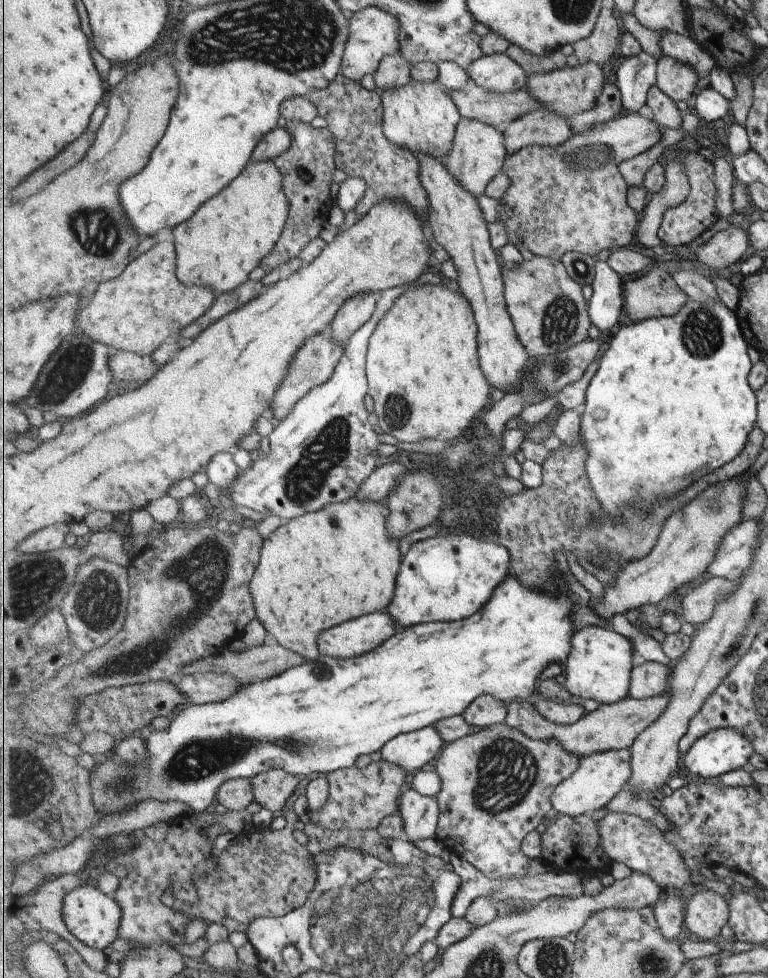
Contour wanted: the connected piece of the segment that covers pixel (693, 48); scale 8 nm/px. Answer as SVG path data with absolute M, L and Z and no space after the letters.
M665 30L660 34L660 46L663 54L690 64L700 74L701 79L715 66L716 58L691 37Z

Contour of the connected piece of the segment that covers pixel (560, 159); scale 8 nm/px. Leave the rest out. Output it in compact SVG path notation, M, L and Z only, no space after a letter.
M626 112L617 118L595 123L590 131L573 135L564 146L559 145L558 147L552 147L551 145L533 145L522 148L514 153L508 152L501 174L509 179L510 185L506 195L498 199L500 207L498 208L497 222L501 223L507 229L509 244L512 243L515 247L519 246L519 248L527 248L535 257L547 257L558 261L562 261L568 252L585 253L586 255L597 257L601 251L613 251L631 246L633 242L637 241L637 230L643 218L643 214L637 209L634 209L628 200L630 186L625 180L623 173L620 171L620 164L627 159L635 158L651 145L654 145L660 139L658 128L661 128L661 126L659 126L656 121L643 118L643 116L640 116L638 113Z

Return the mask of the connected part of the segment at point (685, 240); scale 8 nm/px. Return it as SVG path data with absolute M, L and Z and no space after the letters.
M690 150L686 159L686 173L688 174L691 192L687 200L677 207L673 207L666 213L663 226L660 228L660 240L667 245L697 244L701 236L719 220L717 208L715 208L715 196L718 195L716 185L716 167L706 160L697 150Z

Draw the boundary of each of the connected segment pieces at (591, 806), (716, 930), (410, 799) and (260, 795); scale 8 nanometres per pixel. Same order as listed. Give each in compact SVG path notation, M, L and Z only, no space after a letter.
M615 749L596 752L583 757L580 767L575 774L564 780L552 796L555 812L563 815L578 817L590 814L593 810L600 810L607 806L621 790L627 788L632 773L632 752L630 749Z
M700 890L686 906L686 927L703 940L713 940L721 934L731 919L729 898L713 890Z
M411 786L400 796L400 811L404 818L407 840L417 842L425 838L436 838L441 816L436 796L423 796Z
M271 769L252 778L254 800L262 808L283 810L287 800L293 798L301 778L285 769Z

